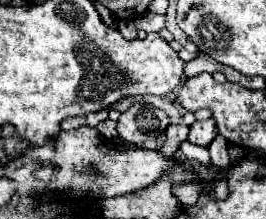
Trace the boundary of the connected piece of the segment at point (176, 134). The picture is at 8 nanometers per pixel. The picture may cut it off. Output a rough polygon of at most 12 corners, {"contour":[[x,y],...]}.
{"contour":[[170,124],[166,144],[158,148],[164,156],[176,156],[178,144],[186,140],[188,126]]}

